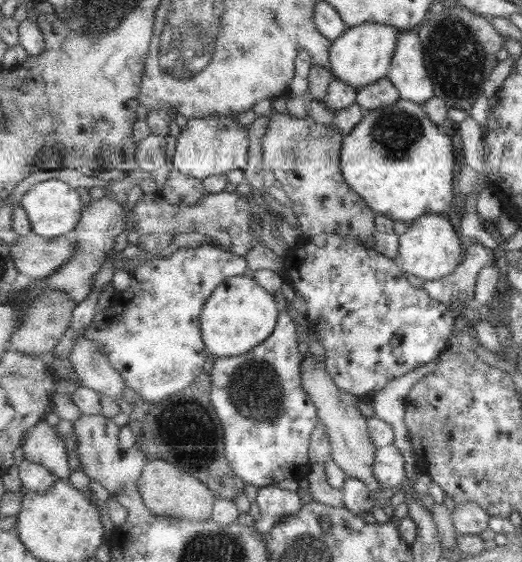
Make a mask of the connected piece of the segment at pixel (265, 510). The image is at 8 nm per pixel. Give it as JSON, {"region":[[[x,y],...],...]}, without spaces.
{"region":[[[272,485],[258,489],[256,502],[261,509],[260,518],[254,526],[259,533],[268,534],[280,519],[300,513],[302,497],[296,491],[289,491]]]}

